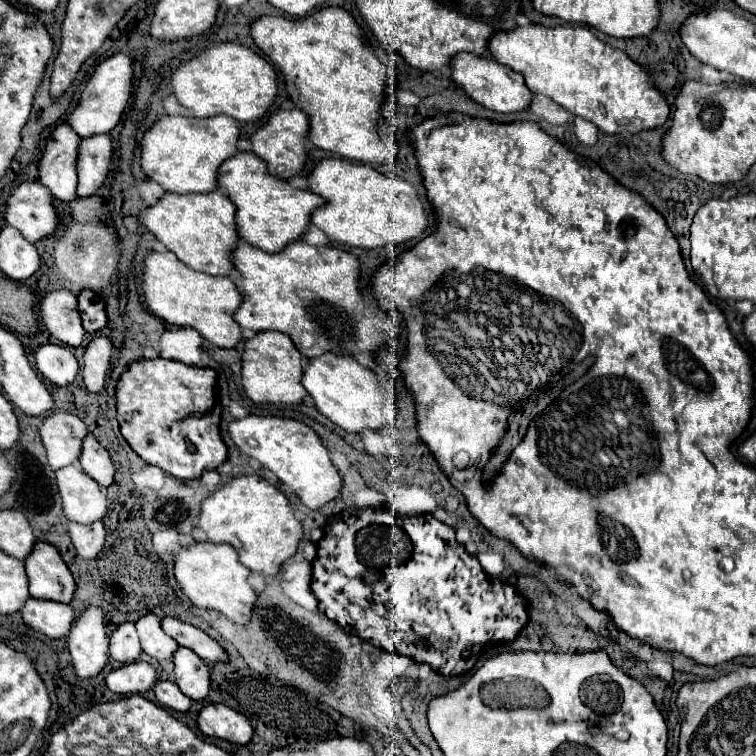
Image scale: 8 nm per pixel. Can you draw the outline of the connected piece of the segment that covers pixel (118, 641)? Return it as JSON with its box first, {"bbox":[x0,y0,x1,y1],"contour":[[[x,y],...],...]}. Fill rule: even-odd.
{"bbox":[110,623,142,663],"contour":[[[122,623],[110,637],[110,657],[120,663],[138,661],[142,653],[138,631],[134,623]]]}

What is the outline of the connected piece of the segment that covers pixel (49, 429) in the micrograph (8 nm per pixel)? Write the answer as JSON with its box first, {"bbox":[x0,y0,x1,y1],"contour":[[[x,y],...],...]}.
{"bbox":[38,411,88,471],"contour":[[[54,411],[38,427],[38,433],[46,445],[50,467],[58,471],[60,467],[74,465],[78,461],[88,427],[72,413]]]}

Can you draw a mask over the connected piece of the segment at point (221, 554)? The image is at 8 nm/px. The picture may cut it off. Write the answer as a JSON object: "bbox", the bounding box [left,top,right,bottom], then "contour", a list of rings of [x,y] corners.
{"bbox":[174,543,258,625],"contour":[[[192,543],[176,555],[174,575],[182,585],[186,597],[204,609],[216,609],[238,625],[248,625],[252,619],[252,609],[256,605],[258,593],[248,583],[250,569],[238,561],[234,547],[216,543]]]}

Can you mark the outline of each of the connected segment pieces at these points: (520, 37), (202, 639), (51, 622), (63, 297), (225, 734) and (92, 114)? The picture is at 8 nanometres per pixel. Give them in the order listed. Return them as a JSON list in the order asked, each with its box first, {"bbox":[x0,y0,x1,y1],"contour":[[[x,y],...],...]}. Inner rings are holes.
[{"bbox":[488,27,670,135],"contour":[[[518,27],[508,33],[496,33],[488,41],[488,53],[498,63],[520,73],[530,91],[550,97],[570,113],[592,121],[608,135],[624,131],[640,133],[668,121],[670,105],[664,95],[652,87],[648,71],[634,63],[624,51],[602,43],[584,27]]]},{"bbox":[162,617,228,663],"contour":[[[174,617],[162,619],[162,629],[178,645],[192,649],[200,659],[228,663],[226,649],[218,641],[214,641],[210,635],[206,635],[202,629],[198,629],[194,625],[188,625],[188,623],[184,623],[180,619],[174,619]]]},{"bbox":[22,599,74,639],"contour":[[[28,599],[22,609],[22,621],[30,629],[50,639],[62,639],[68,635],[74,623],[74,609],[56,601]]]},{"bbox":[38,289,88,347],"contour":[[[62,289],[48,293],[38,305],[40,319],[48,329],[50,337],[68,347],[80,347],[88,339],[76,303],[78,303],[78,295]]]},{"bbox":[198,703,254,745],"contour":[[[210,703],[200,711],[198,727],[204,735],[218,737],[234,745],[248,745],[254,735],[254,729],[244,715],[220,703]]]},{"bbox":[68,53,134,137],"contour":[[[116,53],[108,57],[106,61],[102,61],[96,67],[94,75],[90,77],[86,89],[82,91],[80,105],[68,117],[68,123],[72,125],[72,129],[82,137],[92,137],[96,133],[108,133],[110,129],[114,129],[132,97],[132,91],[134,91],[132,79],[134,79],[134,69],[132,69],[132,59],[128,55]]]}]

